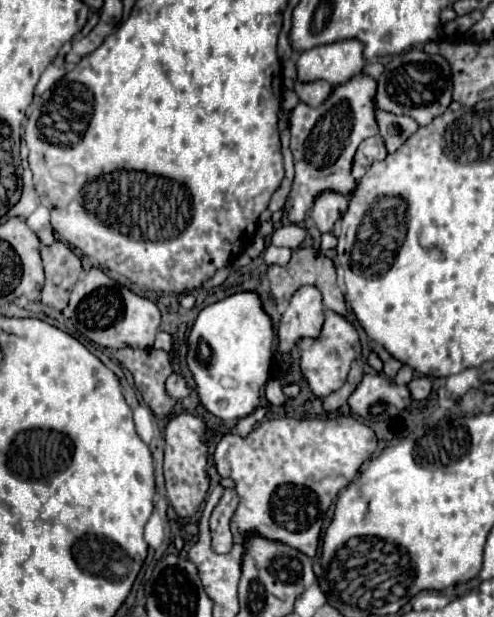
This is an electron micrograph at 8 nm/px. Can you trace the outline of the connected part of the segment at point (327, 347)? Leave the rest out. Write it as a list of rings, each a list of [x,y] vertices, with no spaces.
[[[325,310],[325,324],[323,324],[321,334],[315,340],[313,338],[299,340],[295,344],[295,350],[301,356],[301,360],[299,360],[301,374],[307,380],[311,394],[317,398],[325,398],[331,392],[339,390],[347,378],[351,362],[361,358],[361,344],[359,344],[357,330],[353,328],[353,324],[349,320],[345,320],[343,316],[339,316],[331,310]]]

